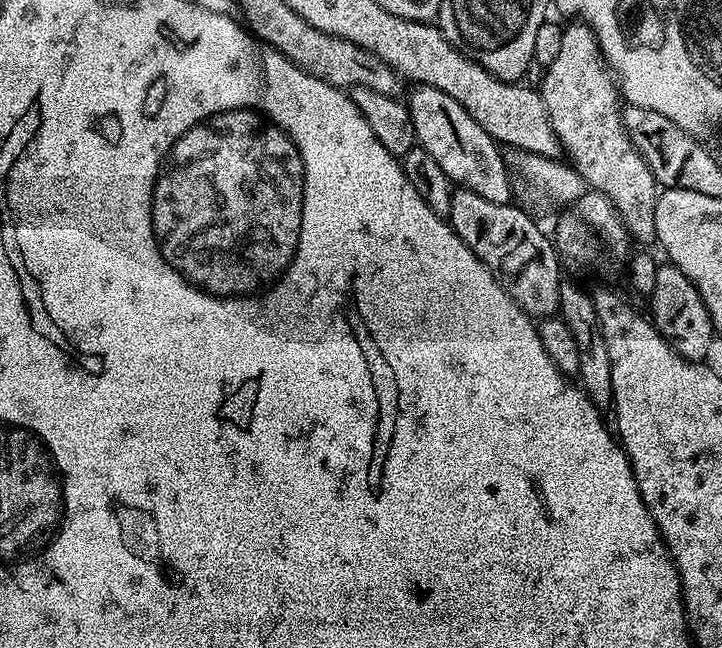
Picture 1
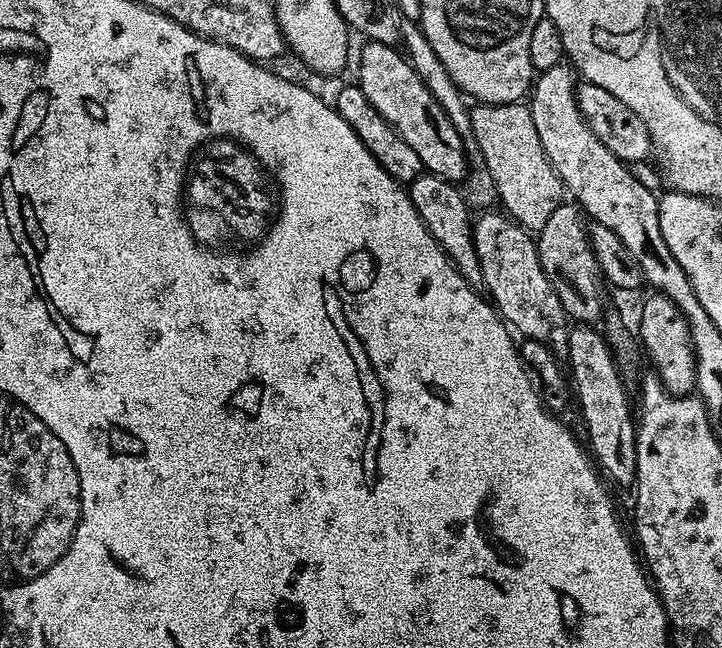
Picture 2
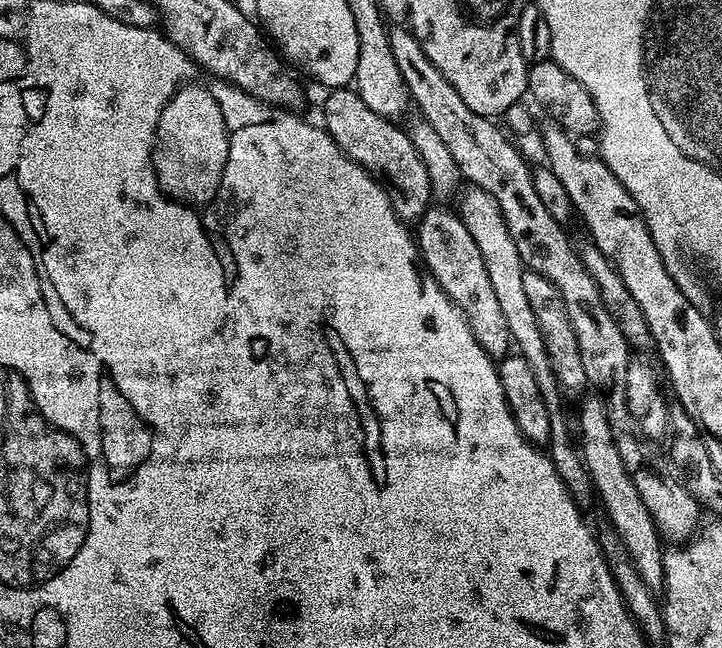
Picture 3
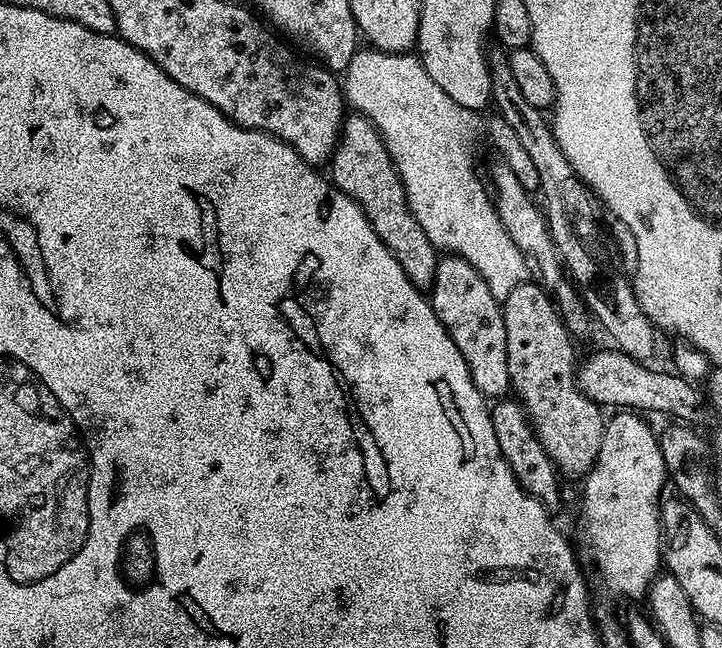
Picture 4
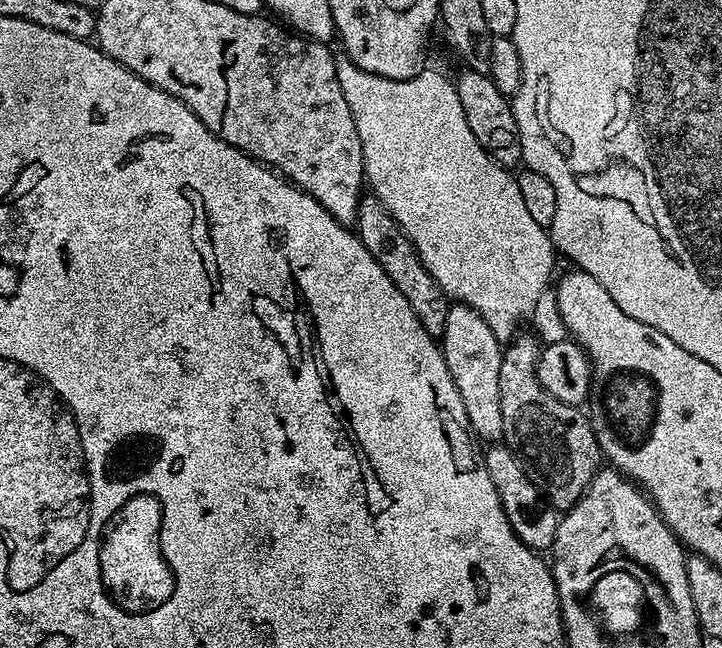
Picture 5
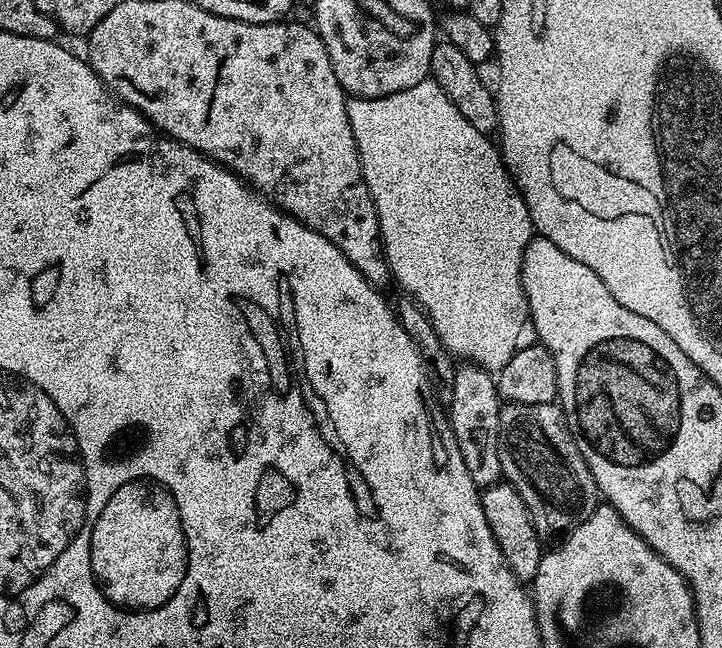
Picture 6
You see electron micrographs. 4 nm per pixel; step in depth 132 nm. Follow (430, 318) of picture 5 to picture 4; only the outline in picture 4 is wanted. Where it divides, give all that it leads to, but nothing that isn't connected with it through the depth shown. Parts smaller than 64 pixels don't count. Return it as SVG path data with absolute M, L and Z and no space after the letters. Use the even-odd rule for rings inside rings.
M345 115L344 124L340 128L340 141L332 152L331 168L331 183L354 202L358 202L374 234L378 234L386 250L390 250L390 254L398 258L398 266L402 266L406 278L410 278L415 288L431 289L436 273L438 249L430 242L430 238L426 238L426 230L418 226L418 218L414 218L410 210L402 178L386 150L384 140L365 116Z

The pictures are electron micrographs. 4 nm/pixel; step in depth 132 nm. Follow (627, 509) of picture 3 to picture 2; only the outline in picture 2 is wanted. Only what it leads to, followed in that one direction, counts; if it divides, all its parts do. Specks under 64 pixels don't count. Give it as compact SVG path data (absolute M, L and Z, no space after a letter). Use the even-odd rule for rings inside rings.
M588 324L573 325L569 332L566 359L572 392L580 406L586 426L589 451L597 467L620 486L631 487L637 474L637 450L634 416L620 378L621 373L604 334Z

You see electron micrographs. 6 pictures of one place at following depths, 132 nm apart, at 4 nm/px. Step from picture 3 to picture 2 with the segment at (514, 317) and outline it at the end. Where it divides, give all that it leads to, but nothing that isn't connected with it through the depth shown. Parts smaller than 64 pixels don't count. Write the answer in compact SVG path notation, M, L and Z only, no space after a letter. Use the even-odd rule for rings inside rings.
M401 17L399 20L399 34L403 49L404 47L406 48L404 52L409 58L409 64L411 64L416 73L420 74L425 86L434 94L435 100L442 106L447 117L453 123L454 130L462 138L464 156L467 158L469 167L472 169L466 180L468 188L465 187L464 190L465 200L467 200L469 207L472 208L476 208L476 206L478 206L477 208L489 207L491 200L492 202L494 200L491 174L486 170L485 160L483 159L480 146L472 129L470 108L468 104L465 104L467 101L463 92L460 91L457 84L450 78L449 72L442 64L441 59L434 53L434 48L430 46L430 42L426 38L424 31L421 30L419 21Z

